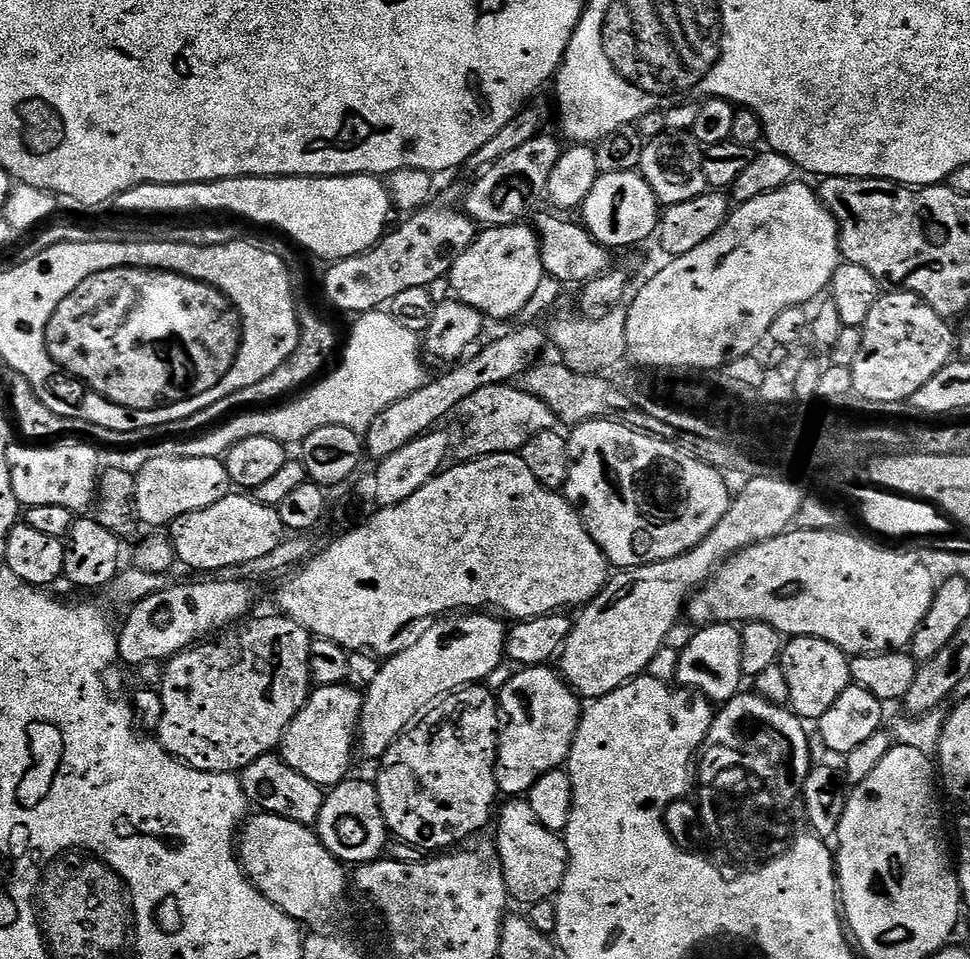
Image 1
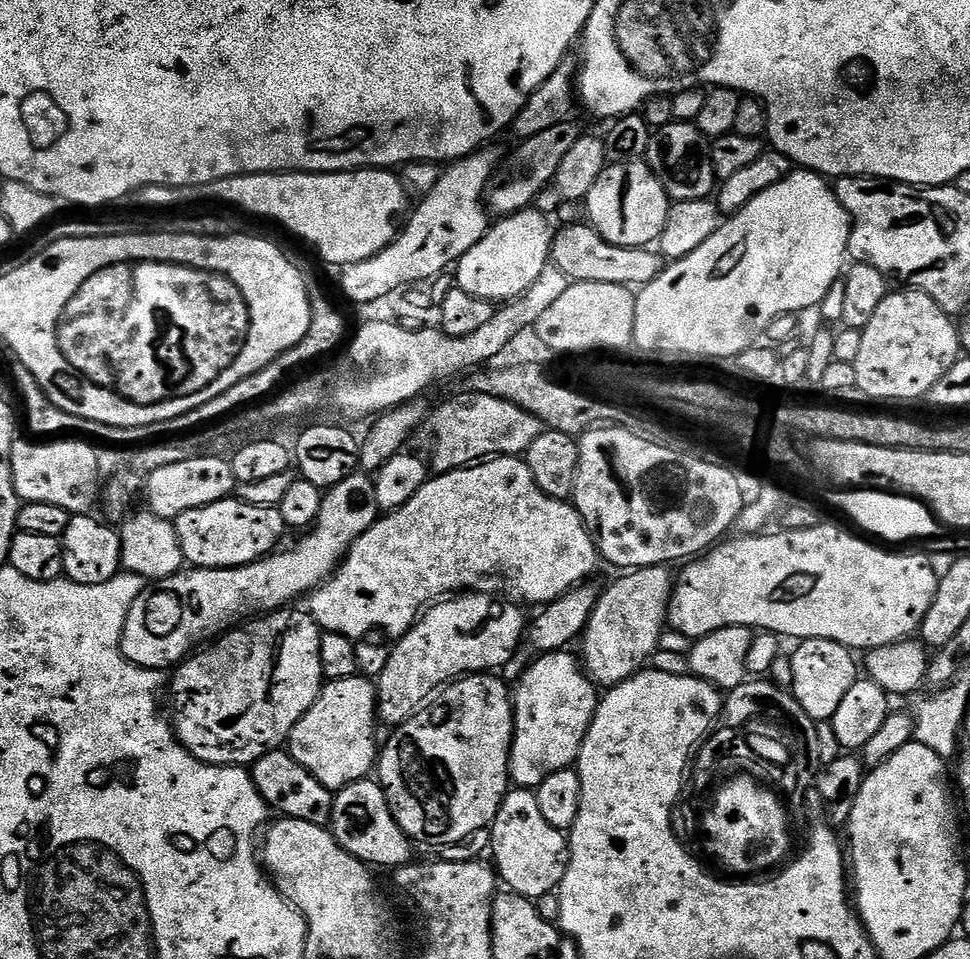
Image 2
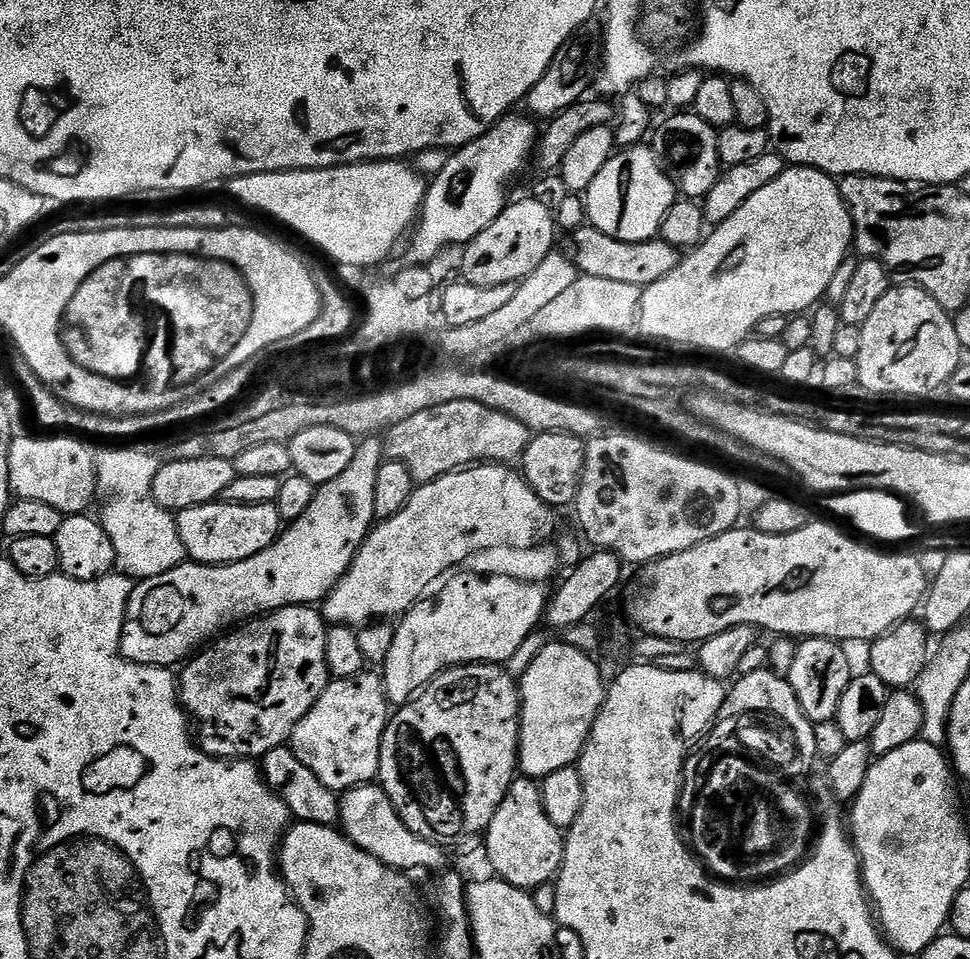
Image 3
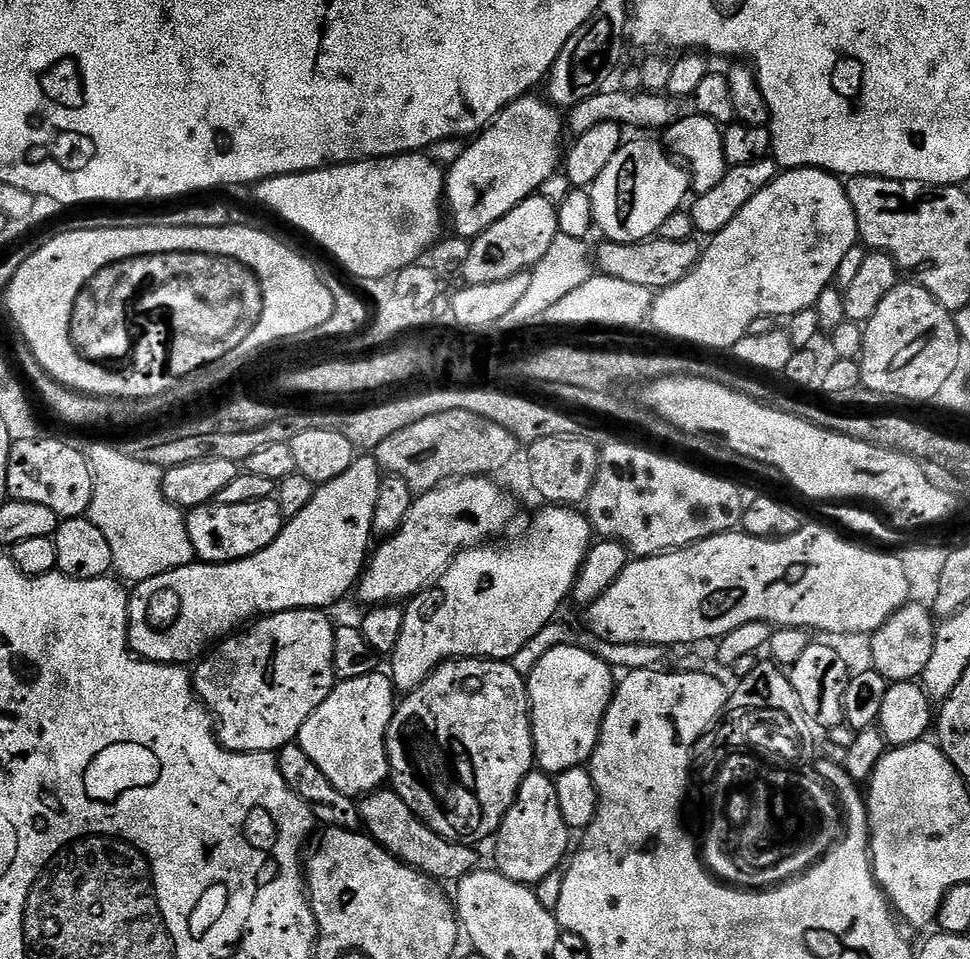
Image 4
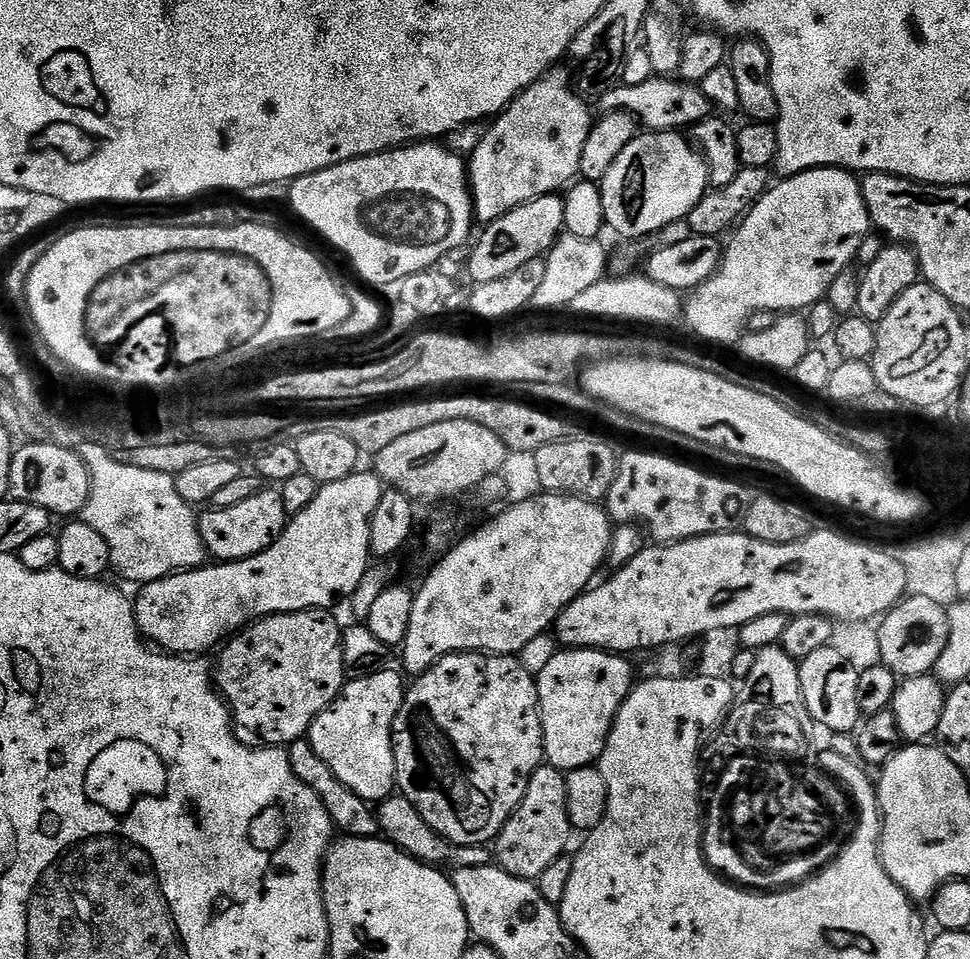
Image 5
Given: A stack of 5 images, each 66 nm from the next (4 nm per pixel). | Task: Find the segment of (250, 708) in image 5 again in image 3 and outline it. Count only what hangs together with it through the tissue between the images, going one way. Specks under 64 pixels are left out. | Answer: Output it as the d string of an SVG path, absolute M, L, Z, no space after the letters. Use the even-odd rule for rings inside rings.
M295 604L253 618L195 653L183 665L184 673L179 673L178 683L184 711L195 723L196 720L200 723L194 728L200 749L208 756L235 760L262 758L270 750L285 747L291 741L294 726L306 718L330 683L326 666L327 633L326 621L315 607Z

